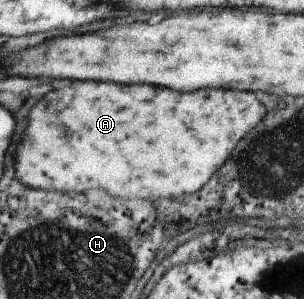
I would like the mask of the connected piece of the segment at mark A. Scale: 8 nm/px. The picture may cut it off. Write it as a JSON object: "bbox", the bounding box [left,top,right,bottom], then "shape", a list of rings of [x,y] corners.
{"bbox":[16,82,266,200],"shape":[[[72,82],[62,90],[54,90],[42,98],[32,110],[30,124],[26,128],[26,146],[24,142],[16,149],[18,164],[16,164],[16,178],[32,188],[44,190],[60,190],[60,192],[86,192],[94,188],[102,188],[120,198],[138,198],[138,200],[160,200],[170,196],[182,196],[194,190],[200,190],[214,174],[216,168],[222,168],[224,162],[230,158],[232,150],[238,146],[240,138],[244,138],[266,114],[266,106],[250,92],[234,92],[234,90],[198,90],[198,92],[176,92],[160,86],[128,86],[128,84],[114,84],[114,82]]]}

